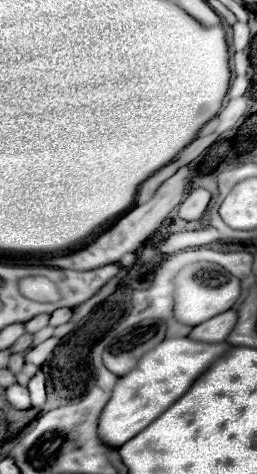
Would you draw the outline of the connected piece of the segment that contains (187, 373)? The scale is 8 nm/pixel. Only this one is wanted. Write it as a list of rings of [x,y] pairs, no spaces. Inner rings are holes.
[[[166,338],[162,344],[158,344],[158,348],[146,352],[146,356],[140,358],[132,372],[118,378],[112,396],[98,418],[98,438],[106,446],[120,448],[124,442],[142,432],[150,422],[154,422],[182,394],[186,394],[190,384],[228,348],[230,344],[226,342],[204,344],[190,338]]]

